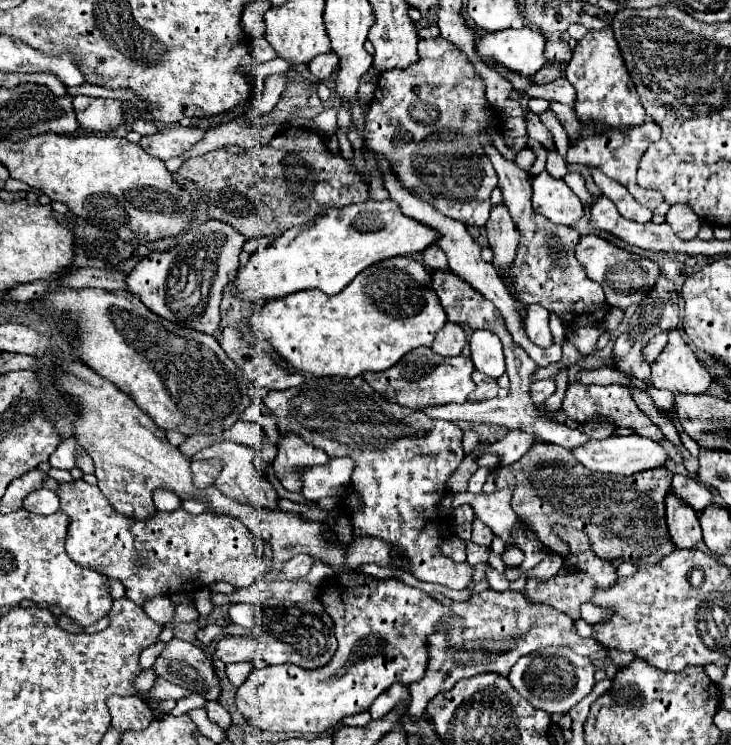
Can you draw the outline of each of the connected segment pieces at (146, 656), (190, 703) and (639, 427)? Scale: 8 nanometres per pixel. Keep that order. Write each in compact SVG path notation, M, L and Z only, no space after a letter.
M148 647L146 651L142 651L142 655L140 655L140 667L142 669L150 669L152 665L154 665L154 659L158 657L158 653L160 653L160 647Z
M190 695L190 697L182 699L182 701L178 701L178 703L176 703L176 707L172 709L172 715L182 715L182 713L192 711L192 709L196 707L196 703L194 703L194 701L204 701L204 697L200 697L200 695Z
M574 383L566 389L564 401L562 401L562 409L566 411L568 417L584 423L588 421L592 415L604 415L610 417L618 427L630 427L636 433L650 437L654 441L660 441L664 435L660 433L660 429L638 409L638 405L634 403L632 395L628 393L626 387L622 385L608 385L608 387L600 387L600 385L584 385L584 383Z

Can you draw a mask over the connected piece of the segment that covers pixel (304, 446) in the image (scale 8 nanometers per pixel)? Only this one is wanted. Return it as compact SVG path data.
M286 435L286 437L280 437L280 441L278 441L278 455L272 463L272 469L276 471L280 483L284 485L286 491L300 493L300 489L302 489L300 469L322 465L328 459L330 457L324 451L316 449L310 443L304 443L300 437Z

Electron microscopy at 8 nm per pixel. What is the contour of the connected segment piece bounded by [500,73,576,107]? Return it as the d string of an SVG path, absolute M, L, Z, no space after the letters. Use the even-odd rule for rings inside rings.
M500 73L504 79L508 79L514 89L522 91L526 97L540 97L540 99L546 99L546 101L558 101L558 103L564 103L564 105L574 105L574 99L576 99L576 91L572 89L572 85L568 85L568 79L566 77L560 77L548 85L532 85L530 83L530 77L516 77L516 73Z

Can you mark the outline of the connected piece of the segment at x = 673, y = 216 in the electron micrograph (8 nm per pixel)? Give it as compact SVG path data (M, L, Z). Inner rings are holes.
M672 205L666 215L666 223L680 239L694 239L702 227L700 217L696 217L688 205Z

